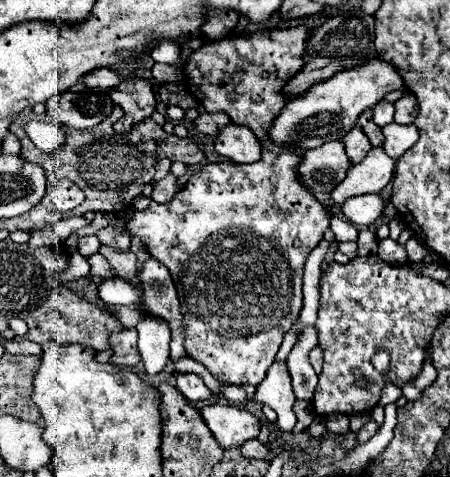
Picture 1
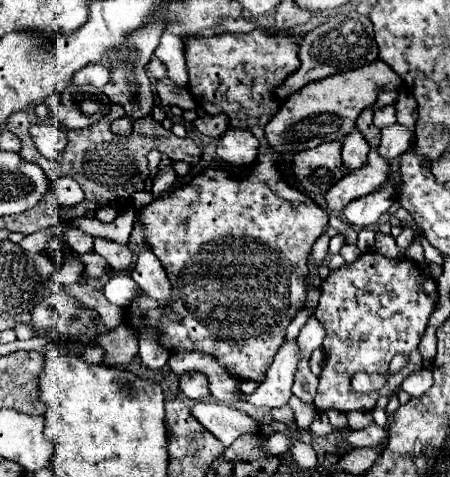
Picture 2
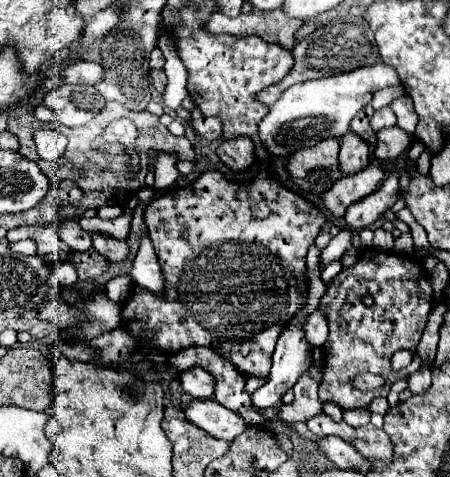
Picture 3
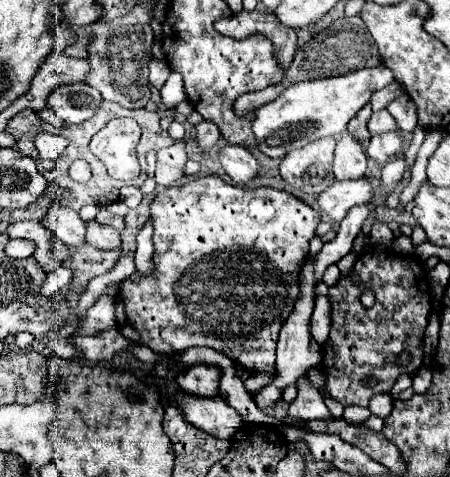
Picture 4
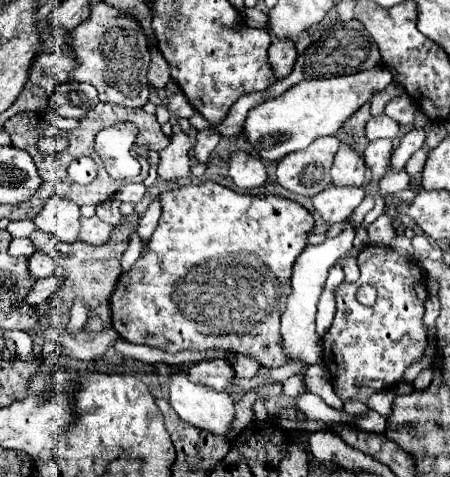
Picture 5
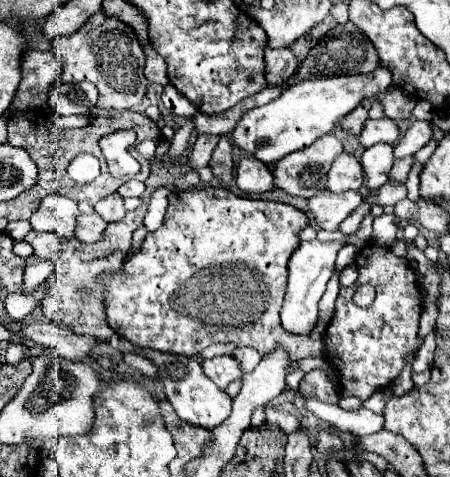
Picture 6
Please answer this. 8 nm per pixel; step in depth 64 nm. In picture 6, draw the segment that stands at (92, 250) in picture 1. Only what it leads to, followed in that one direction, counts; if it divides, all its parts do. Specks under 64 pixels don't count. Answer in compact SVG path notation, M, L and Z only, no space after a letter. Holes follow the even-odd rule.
M50 194L42 200L40 208L32 214L30 224L38 232L54 232L60 238L74 238L78 204L66 196Z

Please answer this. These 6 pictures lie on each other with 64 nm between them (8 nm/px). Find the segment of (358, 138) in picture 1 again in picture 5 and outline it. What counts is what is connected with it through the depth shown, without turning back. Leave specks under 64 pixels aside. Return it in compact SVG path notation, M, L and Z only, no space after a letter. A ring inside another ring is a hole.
M340 142L340 148L334 156L334 164L332 164L332 182L336 186L362 186L364 184L364 158L350 148L348 144Z

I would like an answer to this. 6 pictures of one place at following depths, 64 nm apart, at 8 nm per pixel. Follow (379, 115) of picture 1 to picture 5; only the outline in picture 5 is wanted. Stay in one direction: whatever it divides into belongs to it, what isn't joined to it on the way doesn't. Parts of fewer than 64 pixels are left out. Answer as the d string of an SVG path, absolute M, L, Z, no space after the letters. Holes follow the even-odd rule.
M386 114L372 116L366 124L366 138L376 140L376 138L396 138L398 136L398 124Z

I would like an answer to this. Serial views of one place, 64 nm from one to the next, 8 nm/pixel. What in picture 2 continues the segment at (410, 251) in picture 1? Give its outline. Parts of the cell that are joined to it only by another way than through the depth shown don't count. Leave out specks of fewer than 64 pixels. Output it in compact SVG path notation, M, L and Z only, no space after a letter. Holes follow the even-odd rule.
M412 242L410 244L410 248L406 250L406 256L412 260L412 262L416 262L418 266L422 266L426 260L424 260L424 250L422 250L422 246L420 246L420 242Z

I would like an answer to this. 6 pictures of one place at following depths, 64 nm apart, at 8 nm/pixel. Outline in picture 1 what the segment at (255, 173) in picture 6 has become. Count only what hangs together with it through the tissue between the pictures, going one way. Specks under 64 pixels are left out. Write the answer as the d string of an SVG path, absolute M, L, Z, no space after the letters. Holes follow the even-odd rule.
M232 122L218 132L214 148L218 154L230 158L236 164L258 162L262 154L260 142L254 132L248 126L238 126Z

